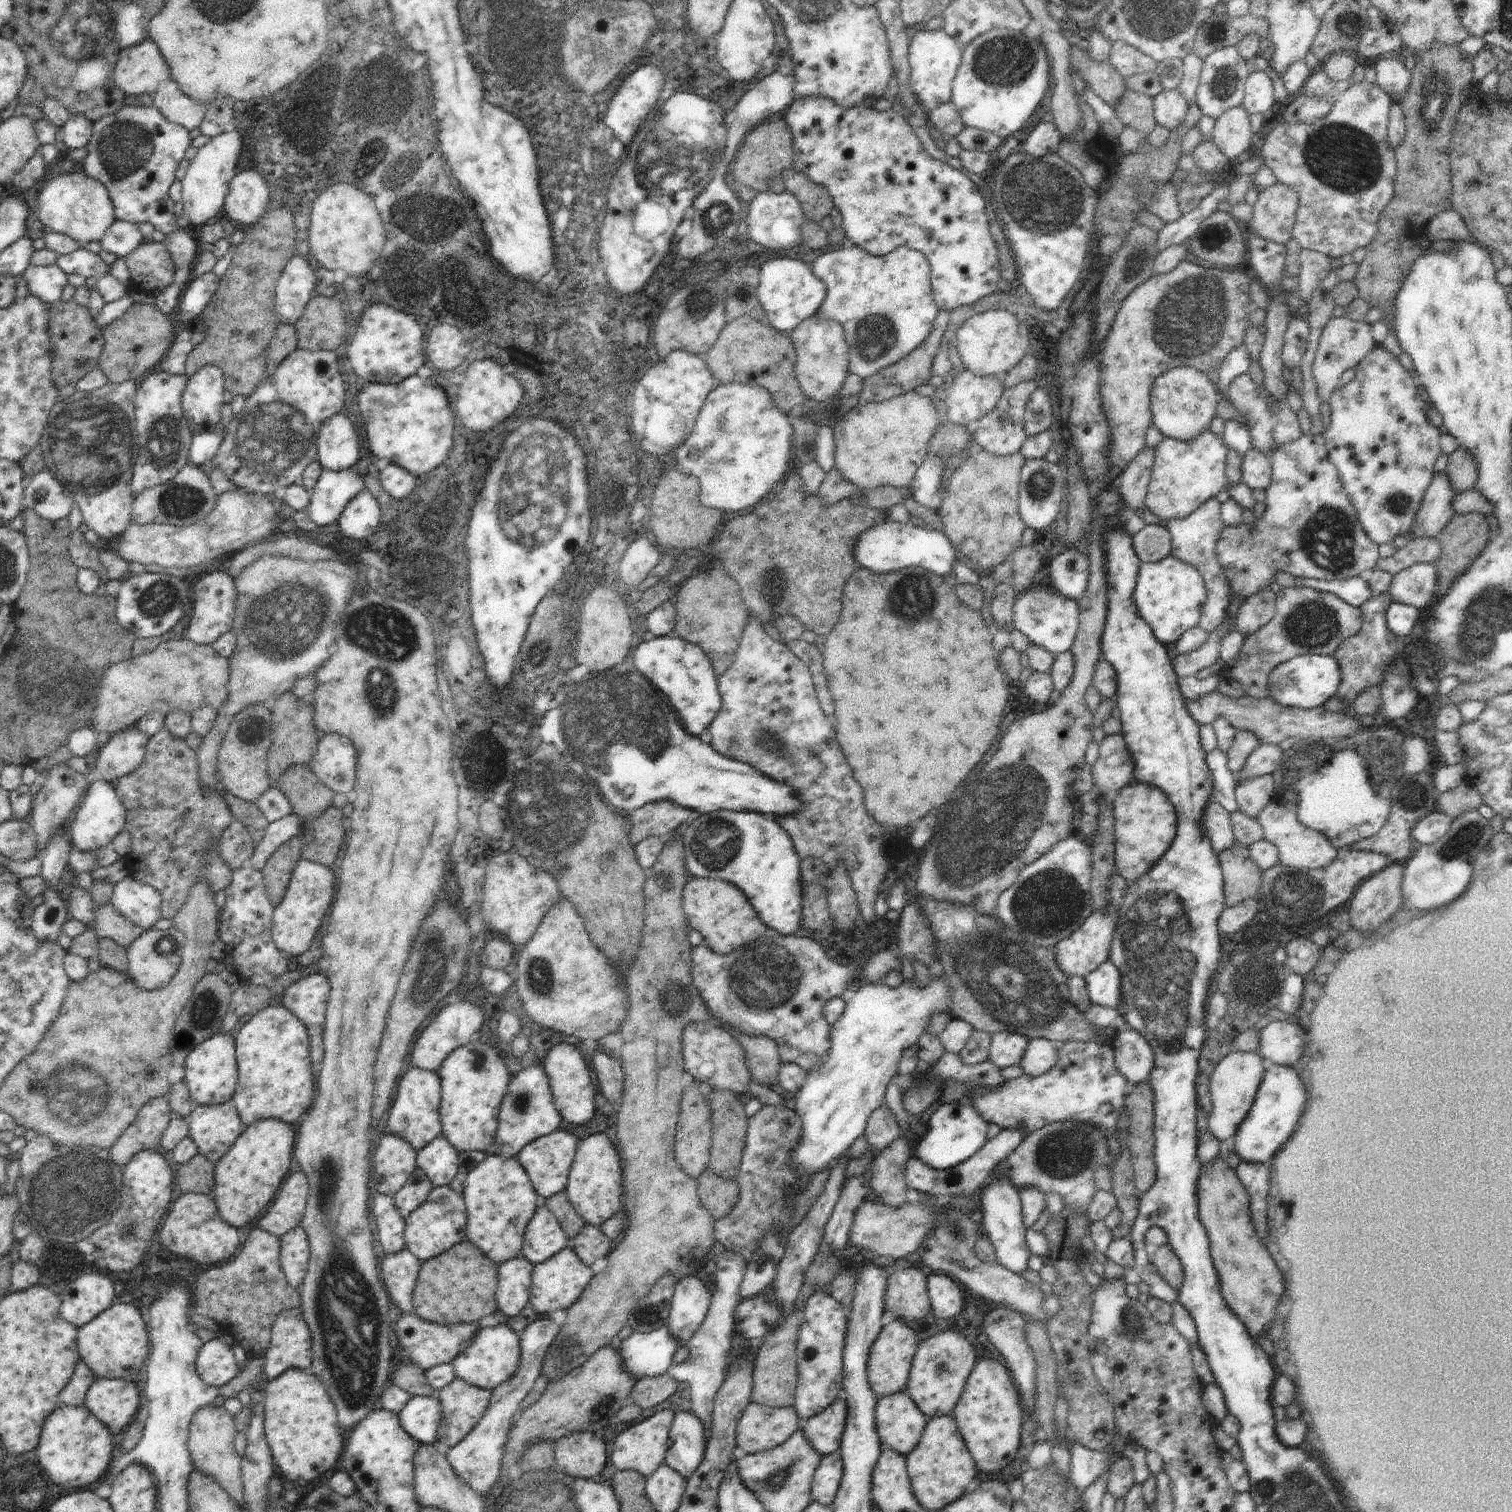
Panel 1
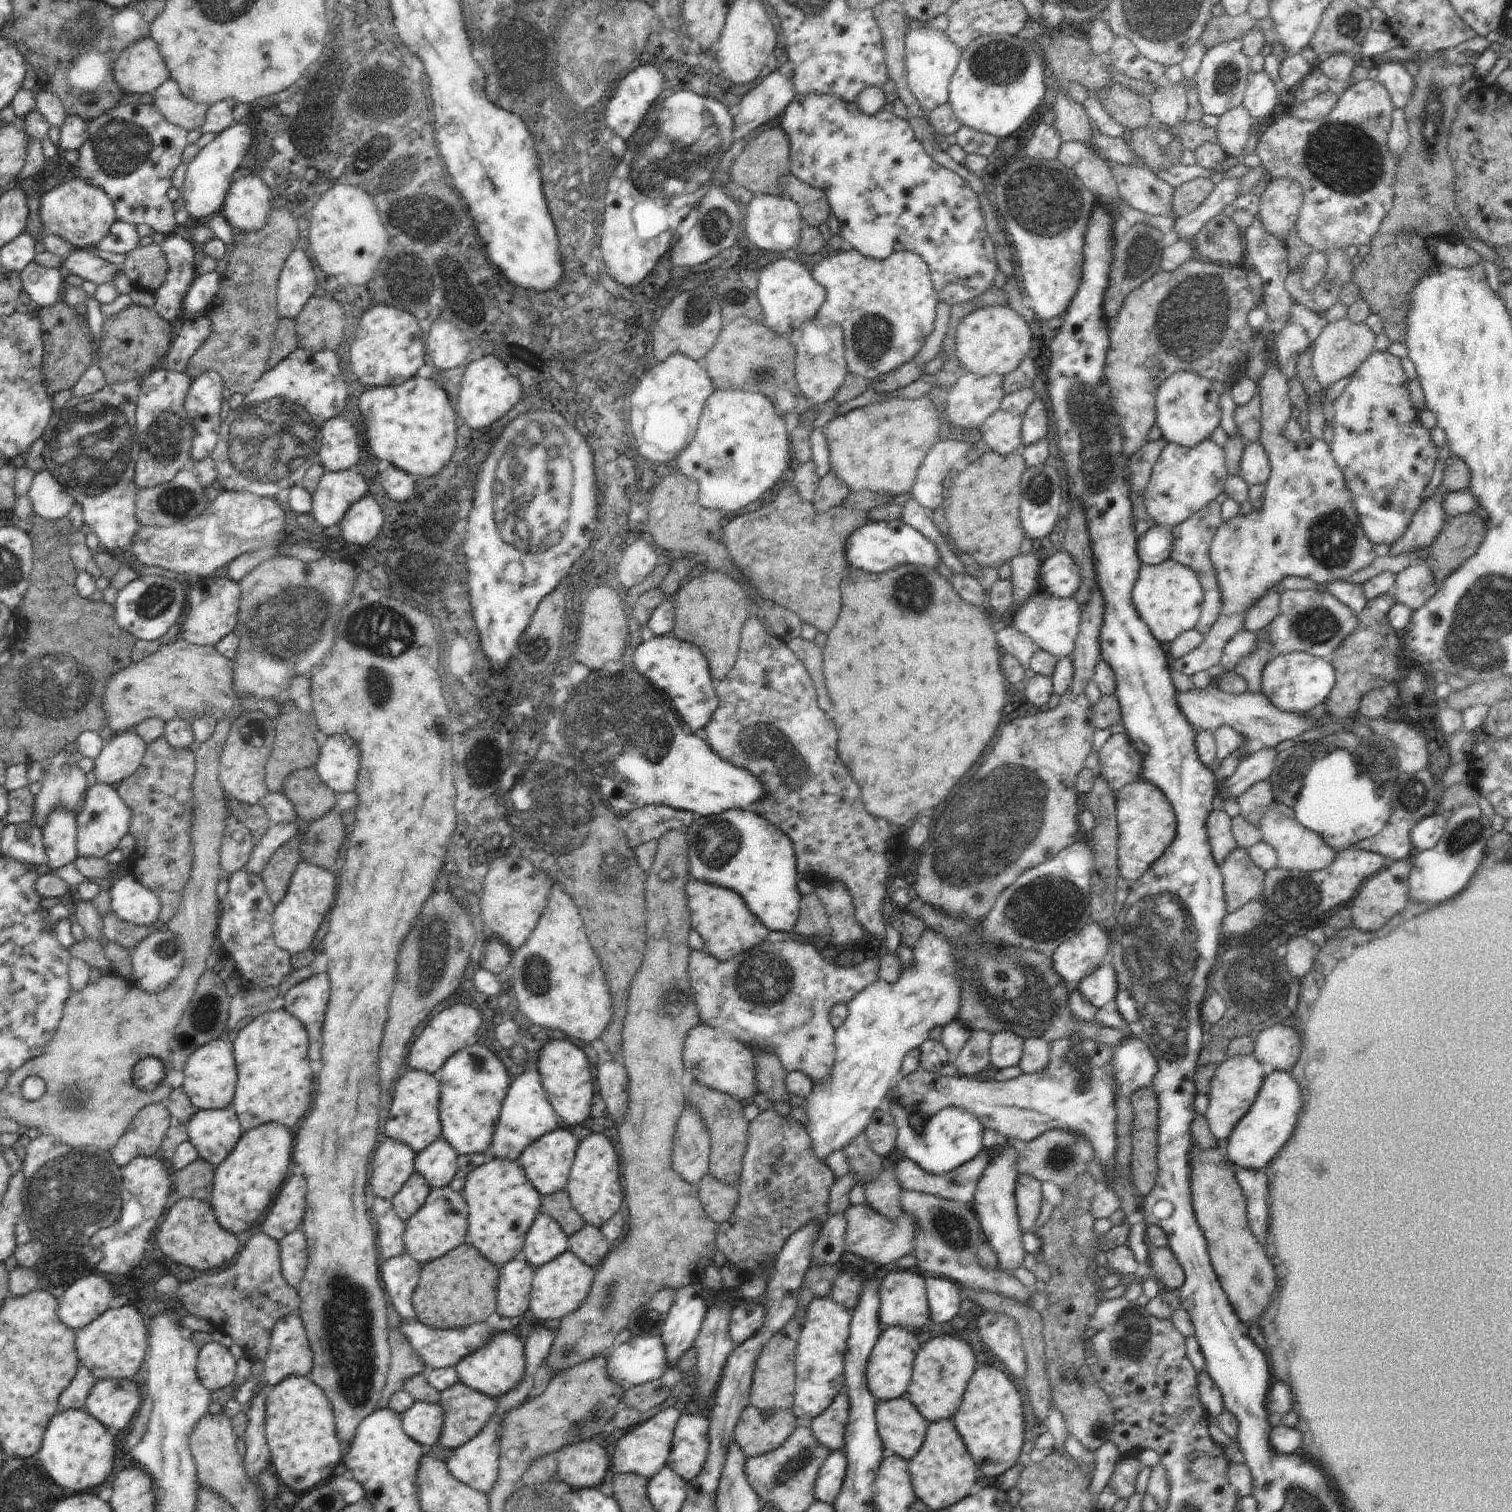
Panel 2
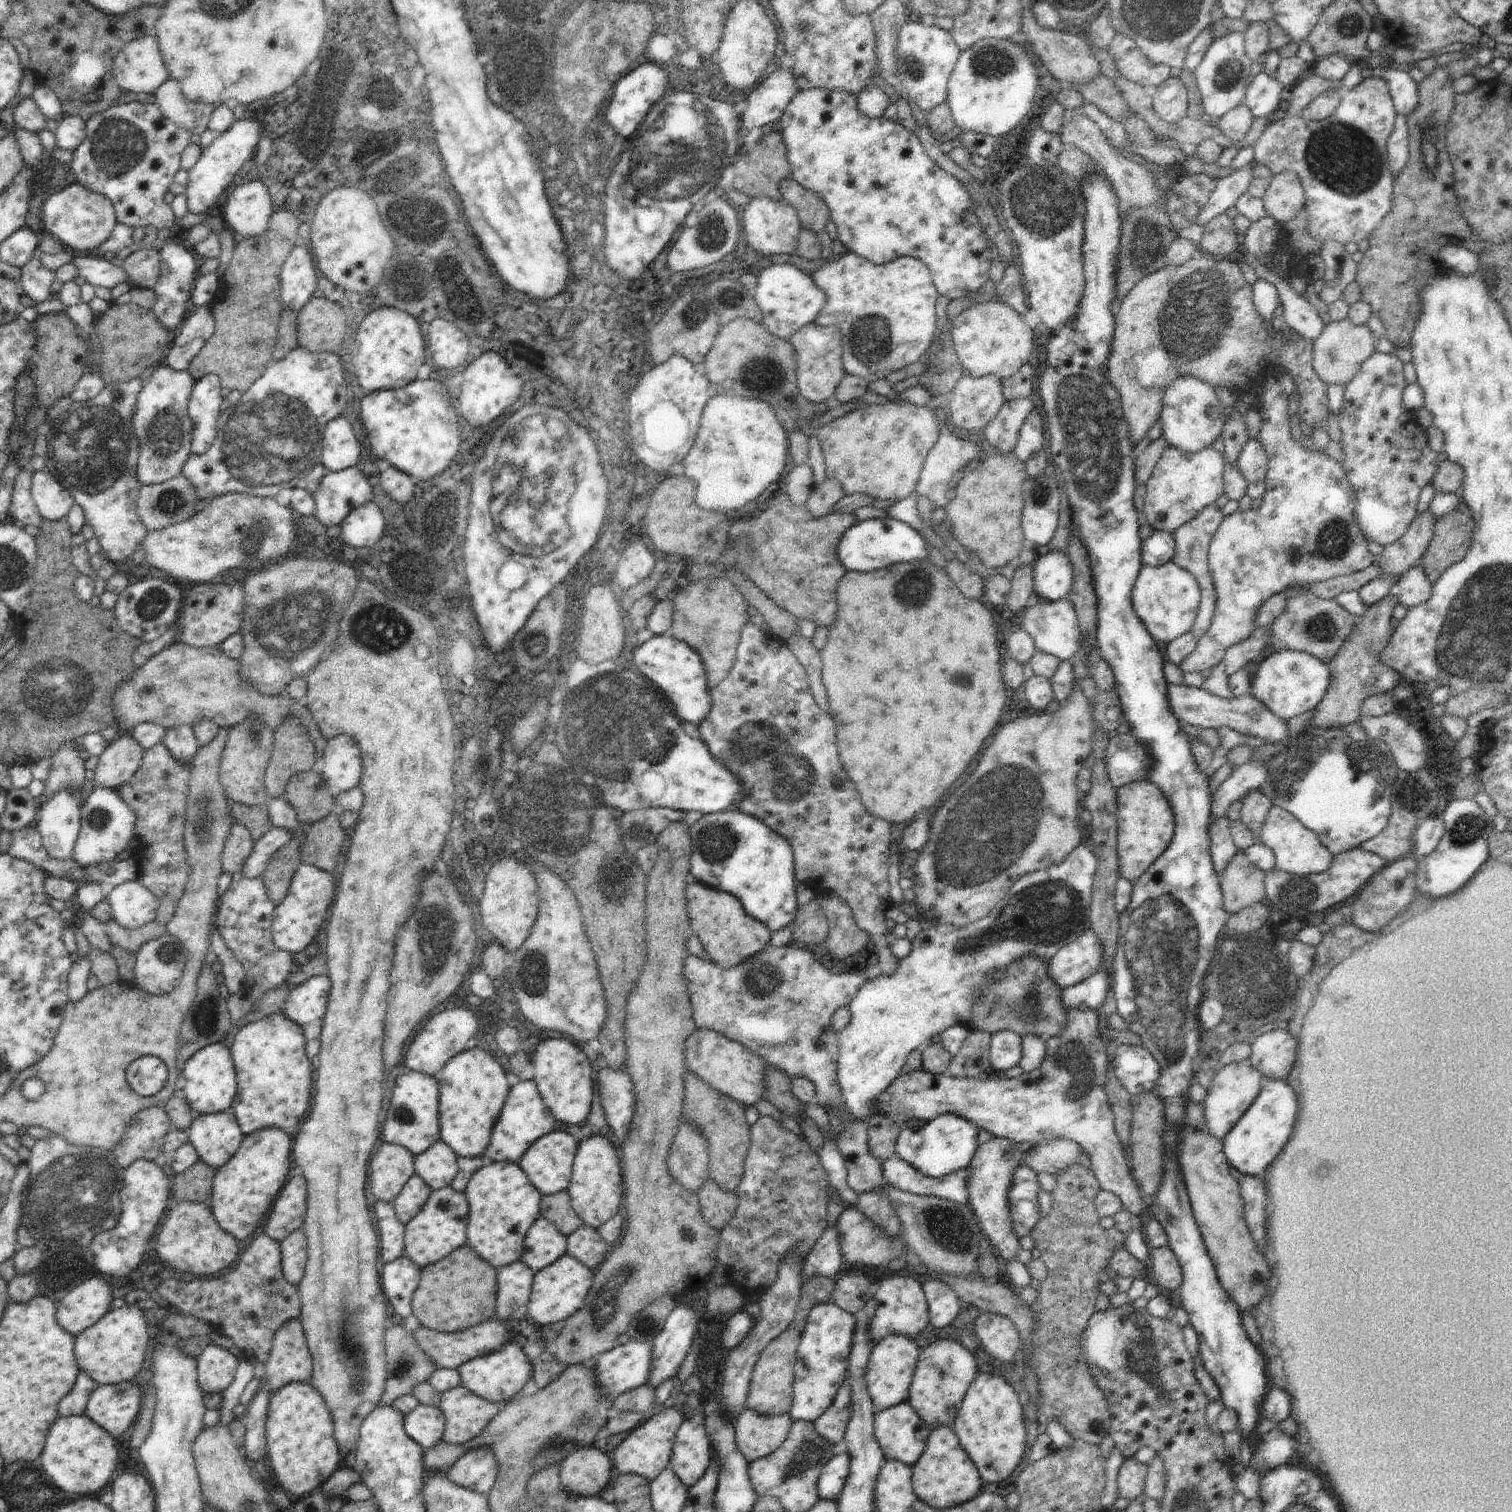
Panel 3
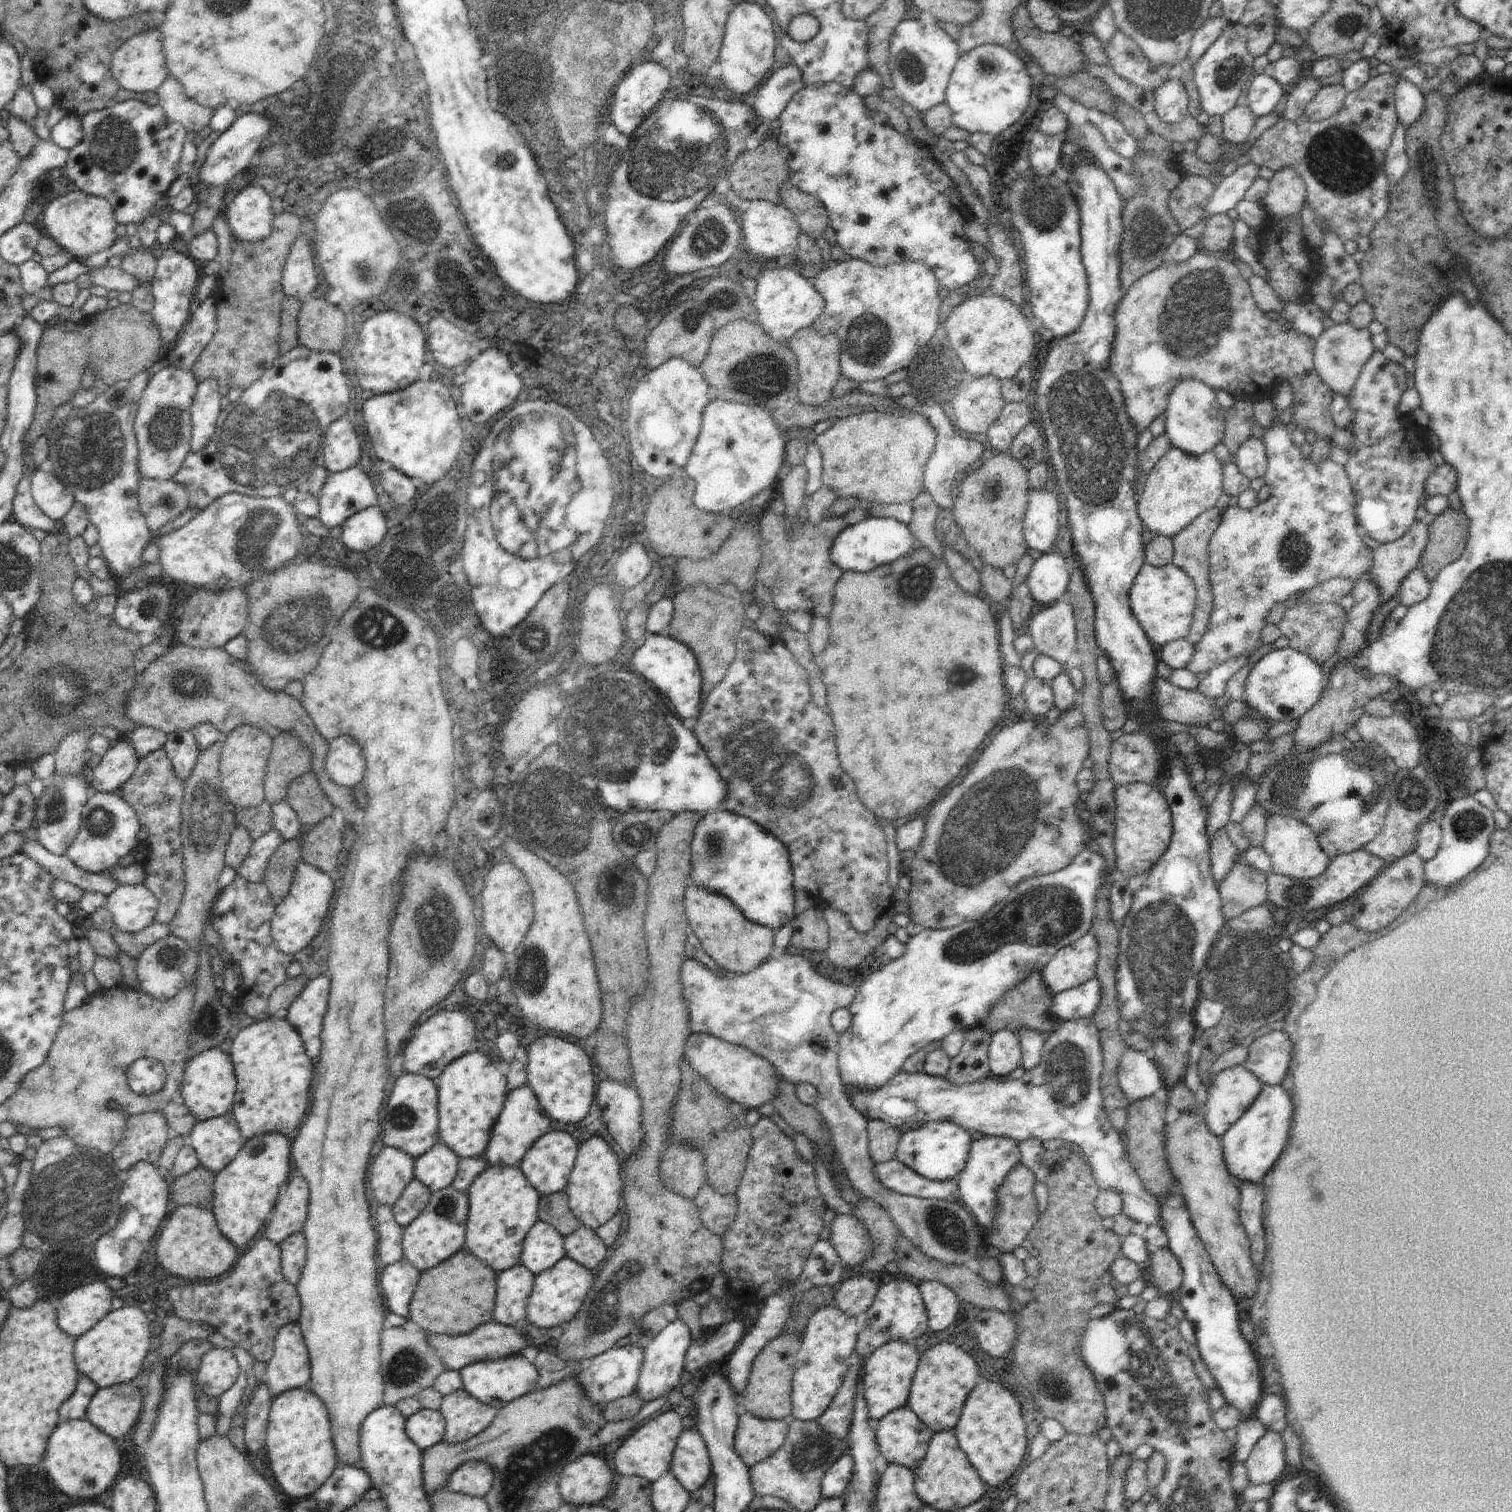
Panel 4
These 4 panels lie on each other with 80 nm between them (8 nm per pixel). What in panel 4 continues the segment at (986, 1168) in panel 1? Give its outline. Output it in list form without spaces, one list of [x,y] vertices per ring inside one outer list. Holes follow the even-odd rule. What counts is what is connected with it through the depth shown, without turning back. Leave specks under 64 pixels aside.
[[[894,1158],[873,1166],[874,1176],[884,1188],[901,1195],[921,1199],[948,1199],[960,1201],[955,1178],[936,1182],[928,1180]]]

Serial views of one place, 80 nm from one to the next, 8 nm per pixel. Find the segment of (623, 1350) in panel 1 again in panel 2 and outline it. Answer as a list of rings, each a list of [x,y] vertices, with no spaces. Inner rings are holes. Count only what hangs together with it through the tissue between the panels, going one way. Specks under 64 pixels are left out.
[[[661,1336],[630,1337],[607,1353],[607,1377],[624,1392],[633,1386],[660,1379],[668,1370],[665,1354]]]

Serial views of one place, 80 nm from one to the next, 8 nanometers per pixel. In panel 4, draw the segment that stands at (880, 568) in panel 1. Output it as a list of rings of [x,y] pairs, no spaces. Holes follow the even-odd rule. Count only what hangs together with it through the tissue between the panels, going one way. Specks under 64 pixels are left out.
[[[866,517],[855,525],[848,525],[837,534],[830,549],[830,558],[843,572],[866,572],[888,562],[894,562],[902,555],[913,553],[916,544],[907,523],[892,517]]]

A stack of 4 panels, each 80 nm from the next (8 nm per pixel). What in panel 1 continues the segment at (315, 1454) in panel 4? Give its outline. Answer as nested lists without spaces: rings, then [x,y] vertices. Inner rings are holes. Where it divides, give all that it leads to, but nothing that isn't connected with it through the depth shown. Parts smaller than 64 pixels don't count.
[[[290,1368],[272,1382],[261,1382],[265,1393],[265,1439],[270,1445],[278,1470],[288,1482],[306,1486],[335,1468],[343,1453],[343,1434],[336,1408],[318,1376]]]

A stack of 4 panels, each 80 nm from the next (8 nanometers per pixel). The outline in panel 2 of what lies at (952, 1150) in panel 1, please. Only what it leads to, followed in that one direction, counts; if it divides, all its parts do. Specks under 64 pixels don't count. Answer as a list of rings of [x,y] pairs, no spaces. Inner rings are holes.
[[[895,1101],[892,1104],[885,1103],[886,1109],[892,1112],[895,1122],[898,1124],[896,1148],[904,1159],[914,1161],[927,1173],[941,1175],[967,1162],[970,1162],[984,1148],[982,1146],[982,1134],[984,1127],[971,1112],[959,1108],[948,1107],[928,1119],[925,1128],[920,1134],[912,1132],[908,1124],[908,1112],[904,1113],[902,1106]]]

